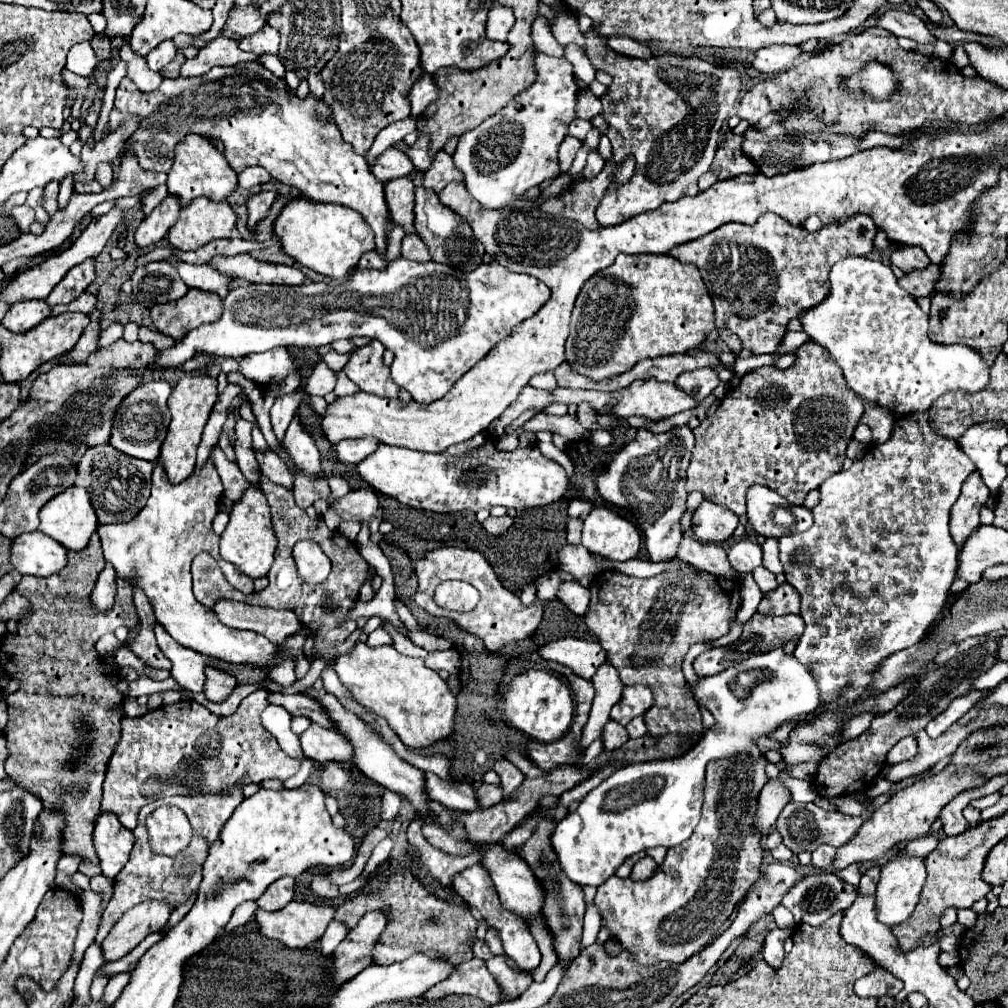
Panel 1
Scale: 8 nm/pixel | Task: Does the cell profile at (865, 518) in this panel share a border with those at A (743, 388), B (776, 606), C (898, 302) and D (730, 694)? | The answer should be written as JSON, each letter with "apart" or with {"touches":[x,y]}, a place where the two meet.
{"A":{"touches":[829,477]},"B":{"touches":[798,593]},"C":{"touches":[912,412]},"D":{"touches":[812,671]}}

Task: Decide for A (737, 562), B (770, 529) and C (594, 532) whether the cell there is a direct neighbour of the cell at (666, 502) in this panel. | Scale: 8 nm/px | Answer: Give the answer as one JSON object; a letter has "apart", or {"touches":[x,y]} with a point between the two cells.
{"A":"apart","B":"apart","C":{"touches":[640,532]}}

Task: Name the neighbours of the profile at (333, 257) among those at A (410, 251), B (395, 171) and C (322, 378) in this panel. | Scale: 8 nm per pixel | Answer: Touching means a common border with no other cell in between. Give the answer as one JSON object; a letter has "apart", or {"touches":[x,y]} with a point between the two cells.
{"A":"apart","B":"apart","C":"apart"}

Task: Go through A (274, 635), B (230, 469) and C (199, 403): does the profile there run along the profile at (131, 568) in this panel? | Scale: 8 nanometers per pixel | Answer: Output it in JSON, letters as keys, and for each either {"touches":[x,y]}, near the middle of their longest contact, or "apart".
{"A":{"touches":[242,629]},"B":{"touches":[218,475]},"C":{"touches":[169,479]}}

